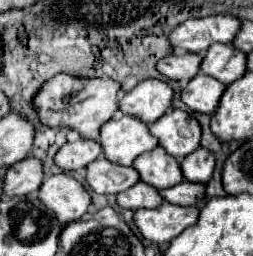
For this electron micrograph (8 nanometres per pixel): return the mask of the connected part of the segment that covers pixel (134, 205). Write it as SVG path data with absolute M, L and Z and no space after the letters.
M139 181L137 185L133 185L131 189L123 191L117 195L117 203L123 207L123 209L141 209L141 207L147 207L147 209L153 209L157 205L161 205L161 195L159 195L159 189L153 189L151 185L145 185L143 181Z

